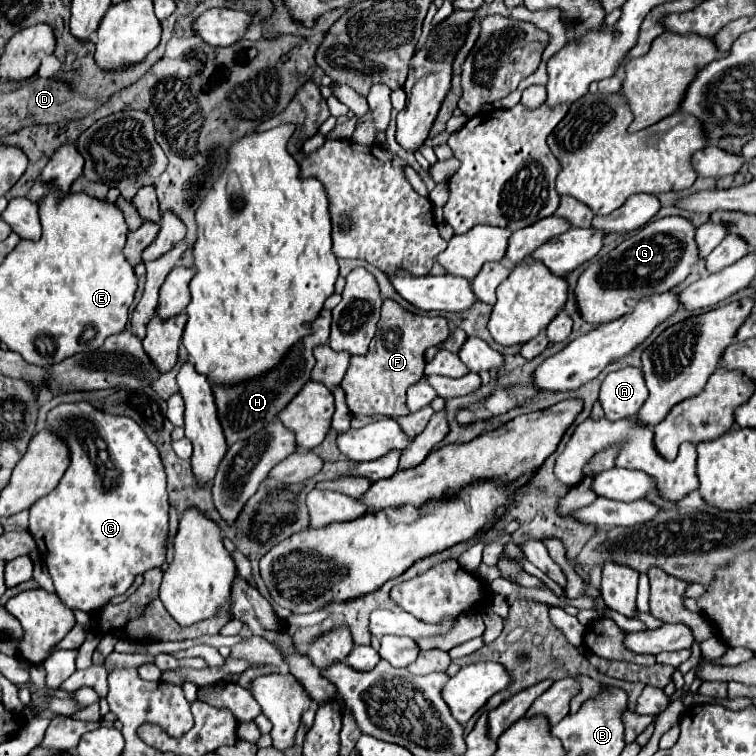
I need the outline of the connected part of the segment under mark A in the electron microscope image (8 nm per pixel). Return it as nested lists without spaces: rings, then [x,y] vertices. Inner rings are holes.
[[[623,367],[605,377],[599,393],[599,401],[603,405],[605,417],[611,421],[635,415],[647,399],[645,379],[641,377],[641,369]]]

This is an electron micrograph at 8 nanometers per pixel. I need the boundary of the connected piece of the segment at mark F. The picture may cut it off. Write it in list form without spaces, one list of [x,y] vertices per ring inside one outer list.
[[[385,299],[383,307],[381,307],[381,319],[377,323],[377,333],[369,345],[369,351],[361,357],[351,357],[349,369],[341,381],[341,387],[345,389],[347,395],[347,407],[353,415],[389,415],[389,417],[401,417],[407,415],[407,405],[405,405],[405,393],[407,389],[421,381],[423,377],[423,369],[425,369],[425,351],[431,345],[439,345],[443,343],[447,337],[451,335],[449,327],[447,327],[447,319],[445,317],[423,317],[423,315],[415,315],[411,311],[405,311],[397,301],[393,299]]]

